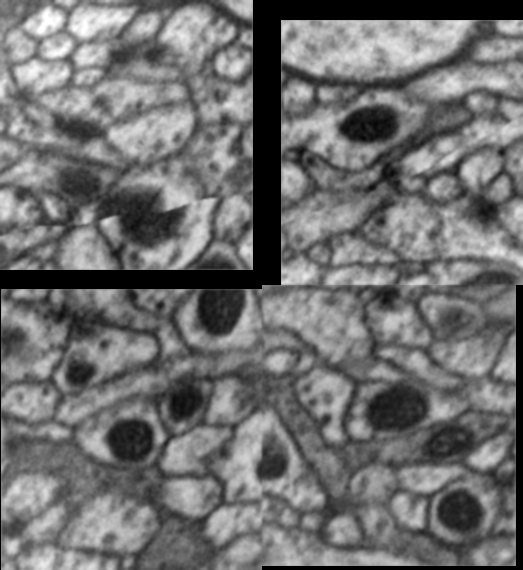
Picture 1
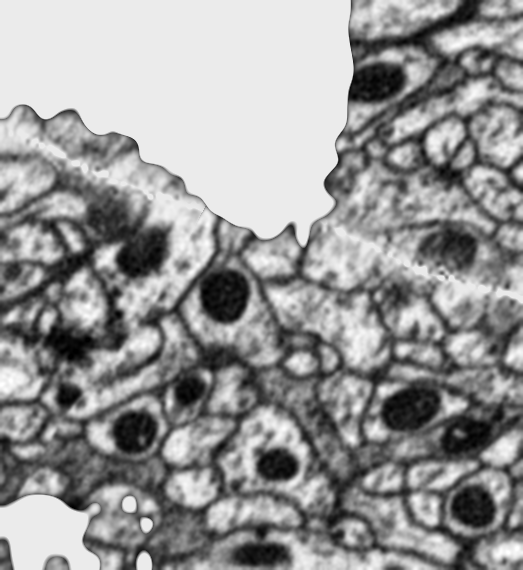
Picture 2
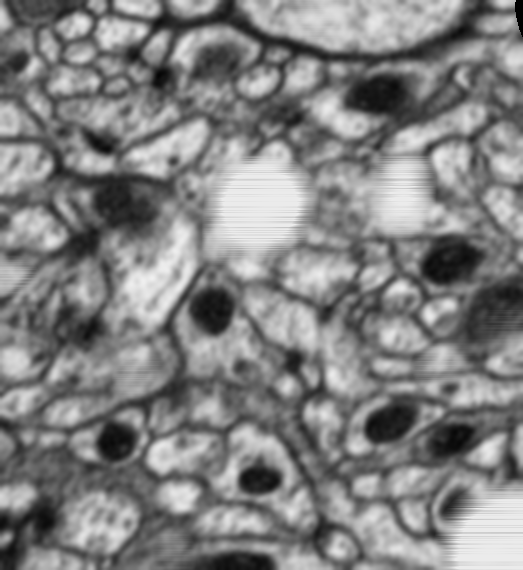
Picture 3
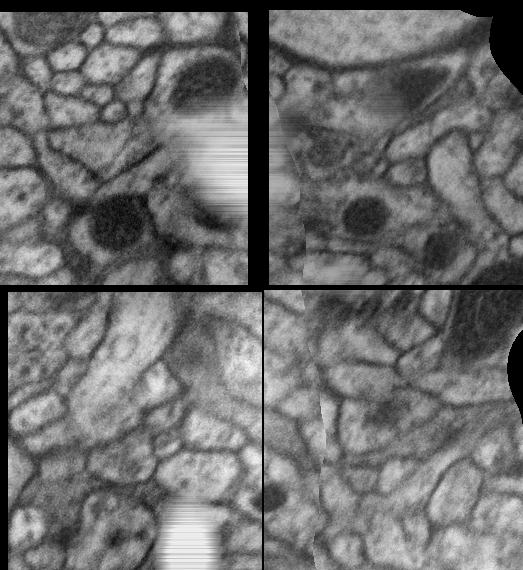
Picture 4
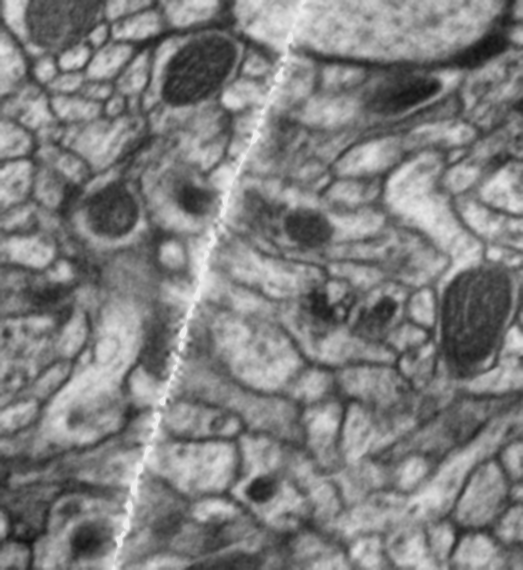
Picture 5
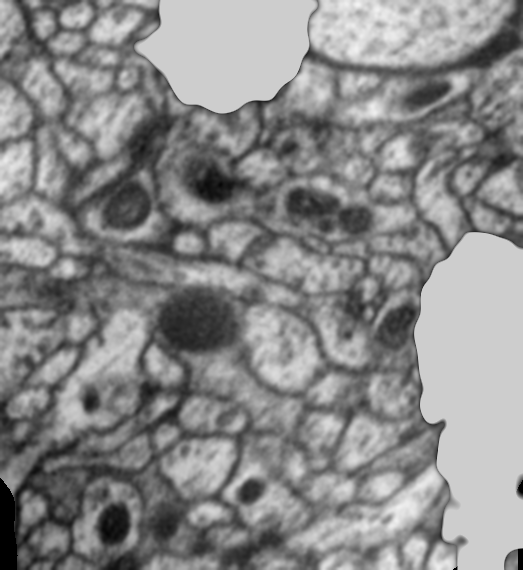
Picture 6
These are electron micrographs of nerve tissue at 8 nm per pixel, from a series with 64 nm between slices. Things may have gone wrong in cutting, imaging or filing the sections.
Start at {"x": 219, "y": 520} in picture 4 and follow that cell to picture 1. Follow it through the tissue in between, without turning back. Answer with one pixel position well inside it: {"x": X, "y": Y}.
{"x": 192, "y": 497}

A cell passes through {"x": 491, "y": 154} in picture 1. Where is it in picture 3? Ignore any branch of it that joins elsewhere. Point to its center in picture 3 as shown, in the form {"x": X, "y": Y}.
{"x": 451, "y": 164}

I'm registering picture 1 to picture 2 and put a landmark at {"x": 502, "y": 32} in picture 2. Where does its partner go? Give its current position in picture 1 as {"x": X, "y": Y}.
{"x": 506, "y": 76}

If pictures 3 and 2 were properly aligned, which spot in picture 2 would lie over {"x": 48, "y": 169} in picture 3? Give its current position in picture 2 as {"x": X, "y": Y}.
{"x": 49, "y": 186}

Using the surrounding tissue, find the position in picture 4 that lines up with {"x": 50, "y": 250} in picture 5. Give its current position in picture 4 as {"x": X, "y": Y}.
{"x": 55, "y": 261}

